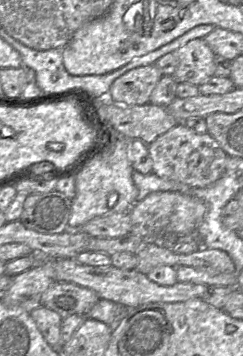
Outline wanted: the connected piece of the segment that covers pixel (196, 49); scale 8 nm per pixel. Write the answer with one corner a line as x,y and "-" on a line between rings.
193,39
173,53
176,58
173,76
178,83
199,86
214,76
216,55
204,39

